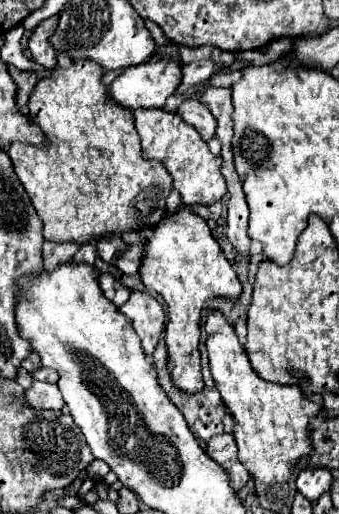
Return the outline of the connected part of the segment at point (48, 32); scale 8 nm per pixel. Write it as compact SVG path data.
M52 16L52 18L40 22L38 28L34 30L30 42L28 42L28 48L32 52L32 60L42 64L44 68L54 68L56 66L56 52L54 52L52 44L48 42L48 38L52 36L56 26L58 26L58 16Z

